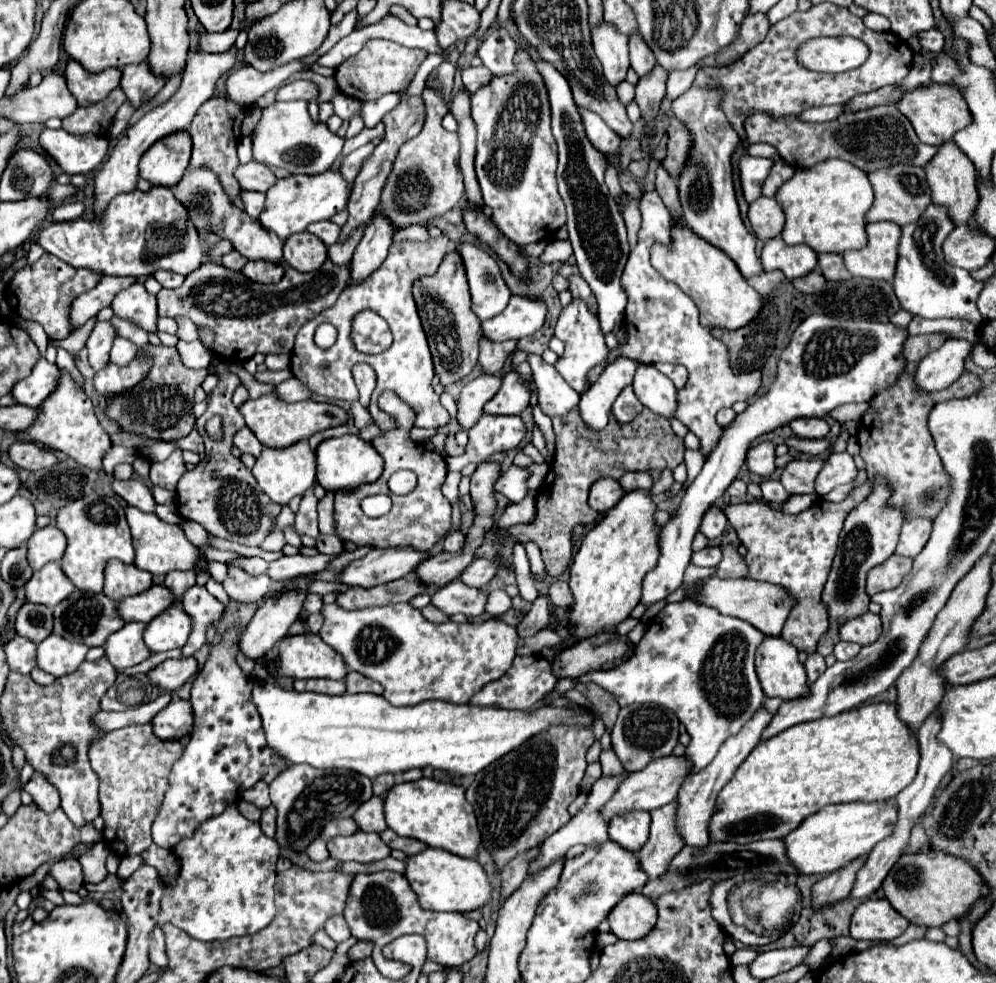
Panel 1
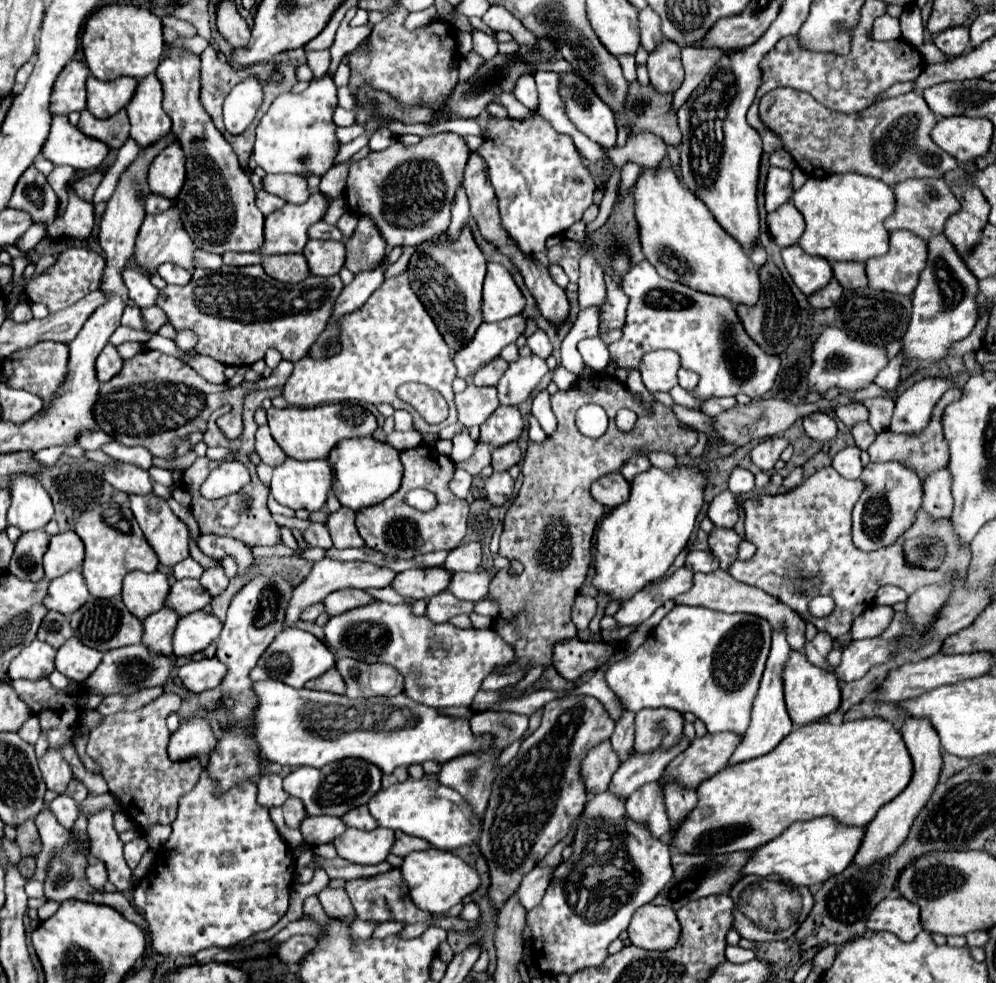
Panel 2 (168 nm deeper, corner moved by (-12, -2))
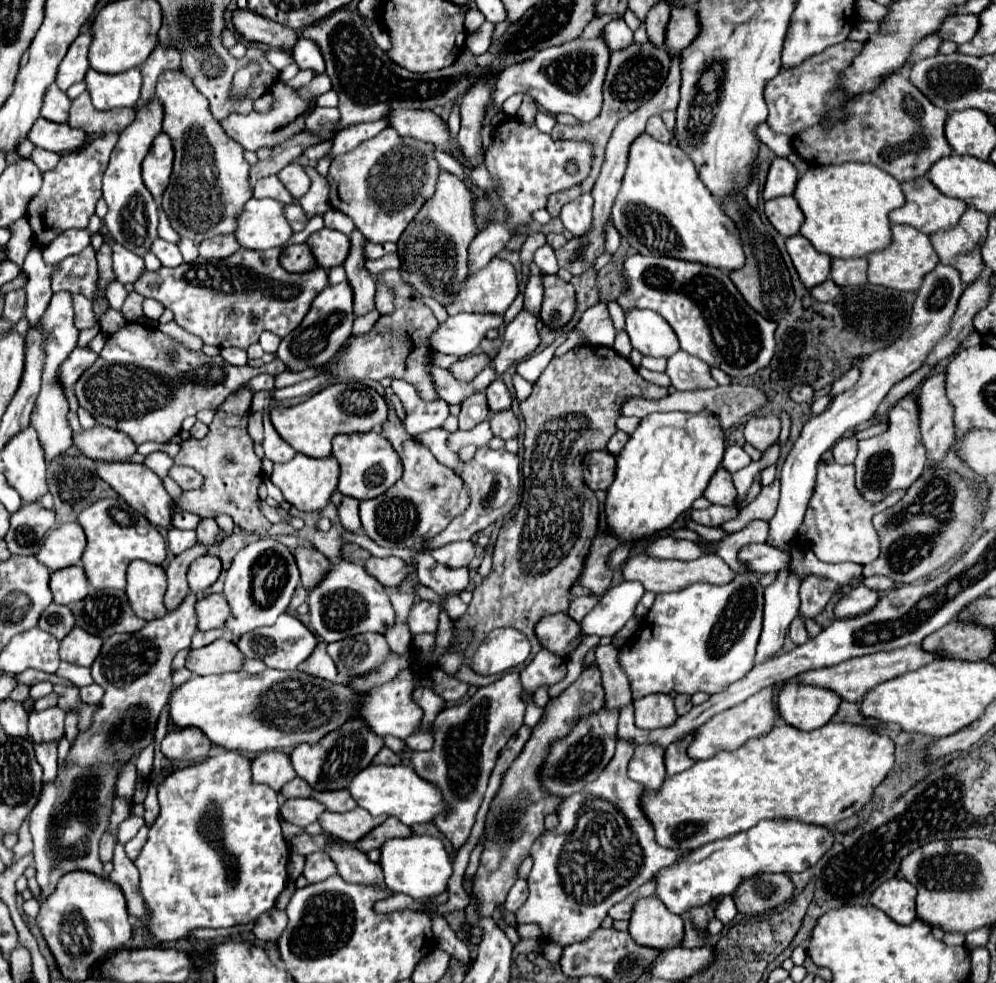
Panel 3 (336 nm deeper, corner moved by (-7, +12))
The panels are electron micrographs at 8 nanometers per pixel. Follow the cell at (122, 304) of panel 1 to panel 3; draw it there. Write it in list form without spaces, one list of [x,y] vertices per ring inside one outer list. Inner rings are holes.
[[[109,234],[103,236],[103,242],[111,246],[111,260],[113,260],[113,270],[115,270],[117,280],[123,284],[135,282],[139,278],[139,274],[145,270],[143,258],[135,256],[133,252],[127,252],[123,246],[113,242]]]

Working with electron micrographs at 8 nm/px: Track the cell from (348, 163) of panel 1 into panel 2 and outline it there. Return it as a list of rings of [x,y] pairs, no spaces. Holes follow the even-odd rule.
[[[450,132],[424,136],[414,146],[394,142],[386,150],[370,152],[364,160],[350,166],[346,202],[352,212],[358,210],[374,218],[390,248],[422,244],[448,230],[452,200],[456,188],[462,188],[468,156],[470,148],[464,138]]]

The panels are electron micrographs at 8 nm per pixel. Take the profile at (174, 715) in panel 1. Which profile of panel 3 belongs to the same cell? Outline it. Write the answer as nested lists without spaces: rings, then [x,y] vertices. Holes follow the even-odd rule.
[[[187,728],[187,730],[169,732],[161,744],[161,750],[165,758],[173,762],[181,762],[181,760],[187,762],[187,760],[205,758],[211,750],[211,742],[207,742],[207,738],[199,730]]]

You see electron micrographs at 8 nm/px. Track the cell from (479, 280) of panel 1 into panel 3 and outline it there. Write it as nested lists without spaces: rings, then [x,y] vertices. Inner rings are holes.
[[[493,258],[491,264],[487,264],[483,270],[479,270],[475,276],[471,276],[463,290],[455,296],[455,300],[451,304],[445,306],[449,316],[455,316],[459,312],[477,312],[477,314],[499,314],[503,316],[507,312],[507,308],[511,306],[511,302],[517,298],[519,294],[519,286],[517,286],[517,278],[515,278],[515,268],[501,260],[501,258]]]

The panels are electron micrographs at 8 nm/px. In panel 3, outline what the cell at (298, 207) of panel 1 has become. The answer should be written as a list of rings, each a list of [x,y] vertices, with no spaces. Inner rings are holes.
[[[251,198],[237,216],[235,238],[245,250],[269,250],[281,246],[293,234],[283,218],[285,204],[271,198]]]

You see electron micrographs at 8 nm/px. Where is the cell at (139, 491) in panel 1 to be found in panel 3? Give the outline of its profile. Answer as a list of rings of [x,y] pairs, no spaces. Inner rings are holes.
[[[95,424],[89,430],[73,432],[73,444],[91,460],[125,462],[135,452],[135,442],[119,430]]]

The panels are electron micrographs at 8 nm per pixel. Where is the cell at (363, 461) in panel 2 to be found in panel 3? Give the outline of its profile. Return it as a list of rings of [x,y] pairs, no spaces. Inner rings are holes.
[[[365,432],[365,434],[339,434],[333,438],[333,456],[341,466],[339,478],[339,492],[357,500],[375,498],[387,492],[403,474],[401,458],[393,450],[391,442],[383,438],[379,432]]]

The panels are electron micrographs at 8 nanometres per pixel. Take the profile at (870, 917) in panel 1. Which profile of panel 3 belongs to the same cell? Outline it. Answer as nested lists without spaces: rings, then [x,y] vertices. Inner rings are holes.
[[[891,878],[871,894],[871,904],[883,910],[897,924],[911,924],[917,918],[915,896],[917,888],[911,886],[907,880]]]

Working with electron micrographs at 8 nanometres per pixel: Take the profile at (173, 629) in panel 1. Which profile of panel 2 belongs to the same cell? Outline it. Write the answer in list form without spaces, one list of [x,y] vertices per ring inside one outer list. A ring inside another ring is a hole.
[[[198,610],[188,616],[182,616],[172,636],[174,654],[190,656],[194,652],[200,652],[210,642],[214,642],[220,636],[220,632],[222,632],[222,624],[214,614]]]

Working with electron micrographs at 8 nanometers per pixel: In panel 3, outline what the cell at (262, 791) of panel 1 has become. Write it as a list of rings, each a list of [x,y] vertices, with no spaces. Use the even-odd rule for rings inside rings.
[[[261,752],[253,760],[253,782],[267,784],[275,792],[283,788],[285,782],[293,780],[297,774],[285,752]]]

